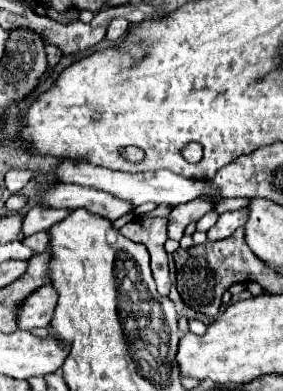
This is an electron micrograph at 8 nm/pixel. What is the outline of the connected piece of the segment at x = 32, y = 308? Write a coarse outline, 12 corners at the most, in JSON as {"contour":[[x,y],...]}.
{"contour":[[51,285],[19,303],[17,327],[49,327],[57,305]]}

